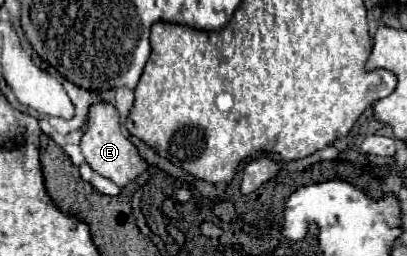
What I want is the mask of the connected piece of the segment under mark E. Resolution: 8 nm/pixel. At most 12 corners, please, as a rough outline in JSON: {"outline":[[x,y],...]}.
{"outline":[[114,105],[90,109],[86,163],[126,187],[148,165]]}

